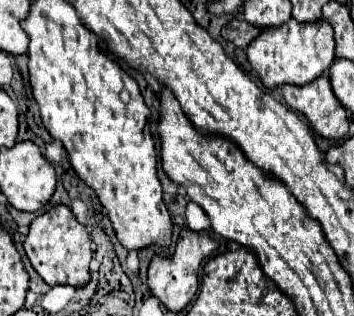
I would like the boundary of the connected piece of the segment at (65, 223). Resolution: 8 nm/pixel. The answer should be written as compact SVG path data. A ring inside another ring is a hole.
M56 204L32 220L30 232L24 240L24 250L34 270L50 286L56 286L56 284L84 286L90 280L88 266L92 260L92 240L86 228L76 220L72 210L64 204Z

